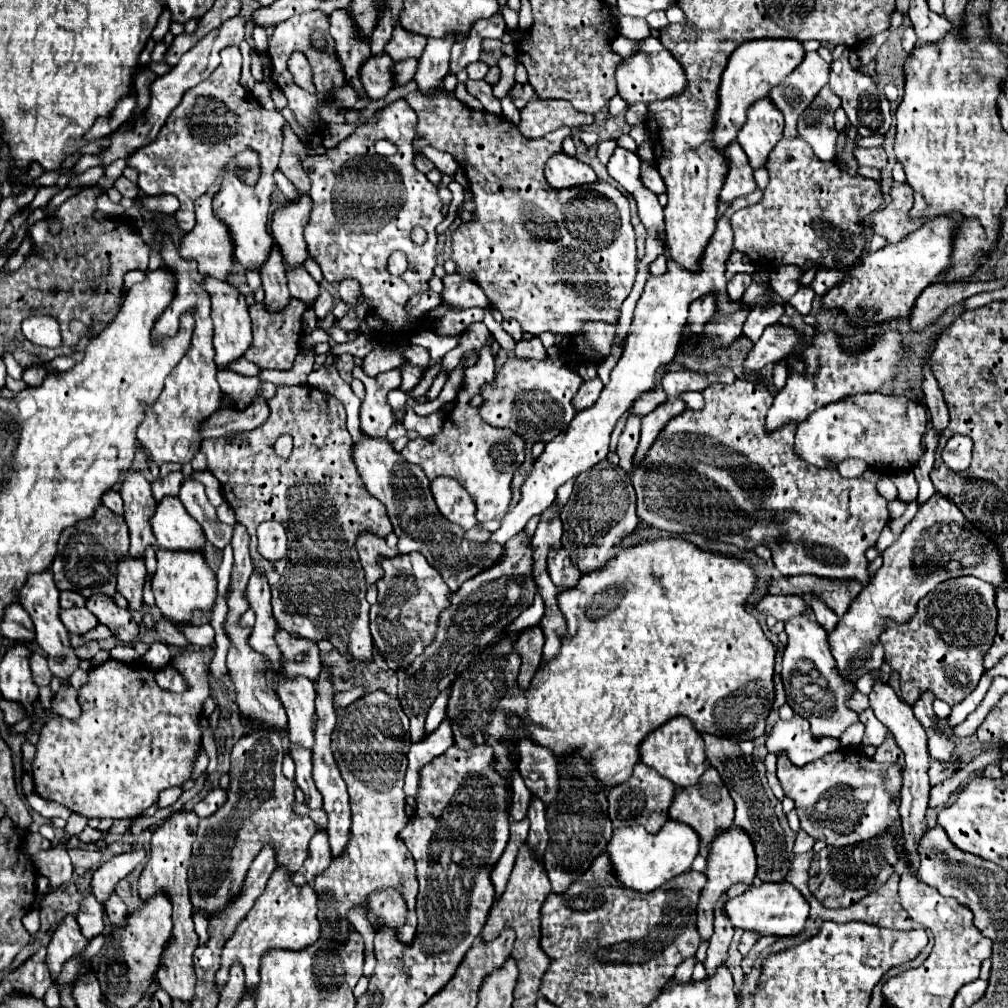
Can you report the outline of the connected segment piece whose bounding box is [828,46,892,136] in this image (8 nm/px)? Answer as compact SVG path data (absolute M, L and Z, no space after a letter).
M842 46L834 50L834 62L830 66L830 82L828 82L828 86L842 98L842 108L844 108L850 124L858 128L860 136L886 134L890 130L892 114L890 114L890 102L886 98L886 94L878 90L876 82L870 76L850 68L848 50L842 48Z

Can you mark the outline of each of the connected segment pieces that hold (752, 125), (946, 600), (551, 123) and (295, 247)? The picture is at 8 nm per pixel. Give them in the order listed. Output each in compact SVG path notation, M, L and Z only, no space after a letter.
M762 98L754 102L748 110L748 120L738 132L738 144L748 156L748 162L754 170L766 166L766 158L770 150L780 142L784 130L782 112L776 106Z
M974 576L946 580L938 592L926 594L918 602L916 616L906 624L890 624L882 632L886 662L900 674L900 698L913 706L920 694L932 692L934 698L954 706L962 702L984 674L984 654L996 634L994 586Z
M532 98L526 104L526 108L520 112L520 116L522 120L518 130L522 132L522 136L530 140L542 138L548 132L558 130L560 126L580 128L580 126L590 126L594 122L592 114L582 114L574 110L574 106L566 100Z
M300 196L298 202L292 202L284 208L278 208L272 220L272 238L282 250L286 268L302 266L308 258L304 242L304 226L310 218L310 196Z

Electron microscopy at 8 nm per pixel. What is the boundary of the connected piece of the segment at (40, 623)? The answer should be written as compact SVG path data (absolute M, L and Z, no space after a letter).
M46 570L46 572L40 572L40 574L30 574L28 576L28 582L24 584L24 588L20 590L22 592L22 598L20 598L20 604L24 606L24 610L32 616L34 620L34 626L36 626L36 642L38 646L46 652L46 658L48 658L48 666L52 670L52 674L60 680L62 686L68 686L70 684L70 676L74 674L74 670L78 668L80 660L78 656L74 654L74 648L70 644L70 634L68 630L62 626L62 620L58 620L58 610L60 610L60 604L58 604L58 588L54 586L54 580L52 580L52 572Z

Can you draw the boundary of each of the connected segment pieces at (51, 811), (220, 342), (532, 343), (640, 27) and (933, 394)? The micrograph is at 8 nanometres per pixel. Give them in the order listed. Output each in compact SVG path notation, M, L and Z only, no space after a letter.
M35 793L27 796L27 801L30 808L46 819L62 818L67 820L72 814L72 812L65 806L62 806L61 804L58 804L54 801L40 798Z
M206 278L204 280L204 288L210 294L212 300L212 322L214 322L214 350L216 350L216 366L226 370L230 362L238 360L244 356L244 352L250 348L252 344L252 330L250 330L250 316L248 316L248 304L244 300L244 296L238 294L238 290L222 280L214 280L214 278Z
M538 338L532 340L520 340L516 344L516 356L518 358L536 358L536 360L546 360L548 352L542 346L542 342Z
M621 16L618 33L632 40L641 40L650 36L650 27L644 18Z
M930 366L924 368L924 382L922 382L922 388L924 388L924 396L926 396L926 406L930 410L930 422L932 422L932 428L942 434L944 428L948 426L948 406L942 398L942 392L936 384L936 378L930 370Z

